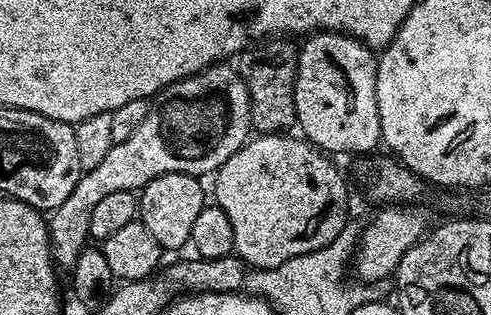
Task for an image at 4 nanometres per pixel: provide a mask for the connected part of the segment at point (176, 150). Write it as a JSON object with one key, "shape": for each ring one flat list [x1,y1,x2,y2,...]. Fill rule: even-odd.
{"shape":[[227,62,215,63,213,67,207,67,197,75,191,75,177,83,164,88,155,96,154,105,149,106,146,113,146,121,134,129,127,141,113,143,110,153,94,169,81,174,78,185,74,185,74,193,58,205,56,211,51,212,47,220,48,236,52,242,52,257,60,269,71,269,78,261,81,251,89,242,88,226,90,225,90,213,94,213,94,205,102,201,109,193,115,191,130,191,145,187,154,177,166,173,186,173,204,177,204,174,215,173,228,158,239,148,244,146,250,138,252,118,250,117,250,97,244,84,243,74,239,70,228,67]]}

